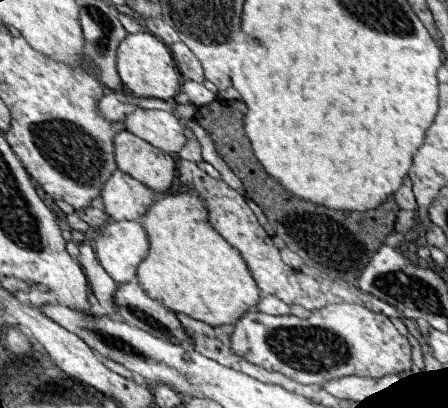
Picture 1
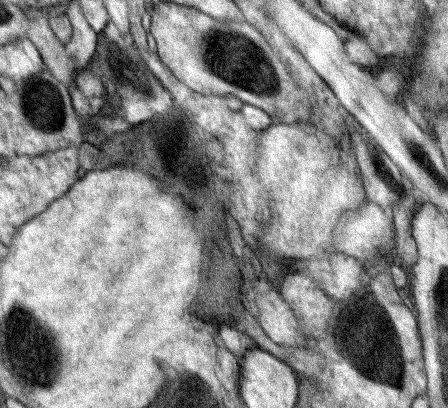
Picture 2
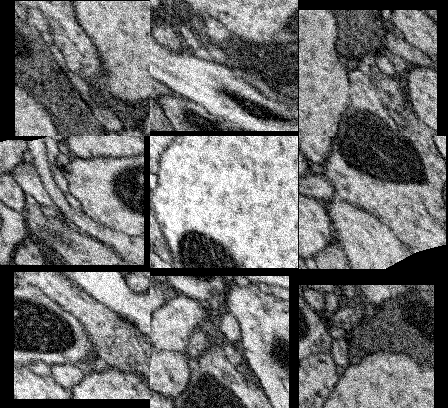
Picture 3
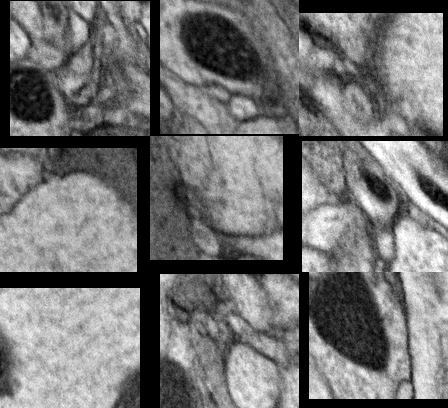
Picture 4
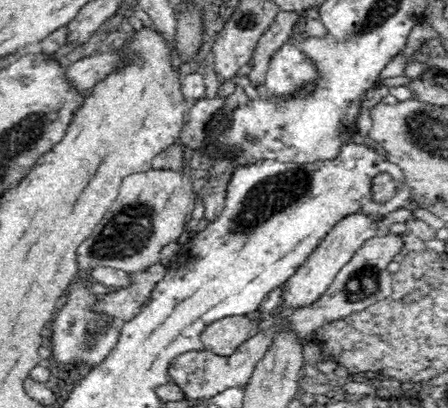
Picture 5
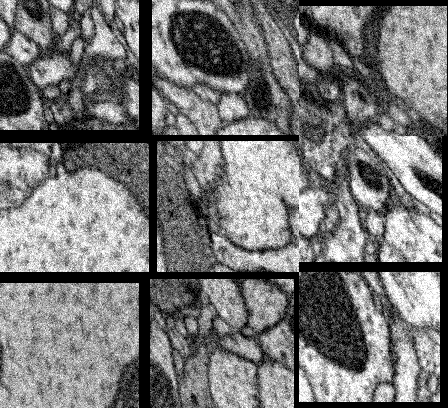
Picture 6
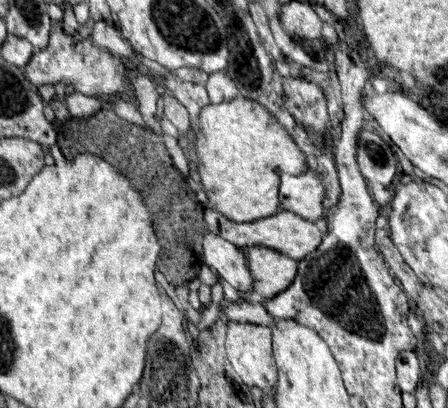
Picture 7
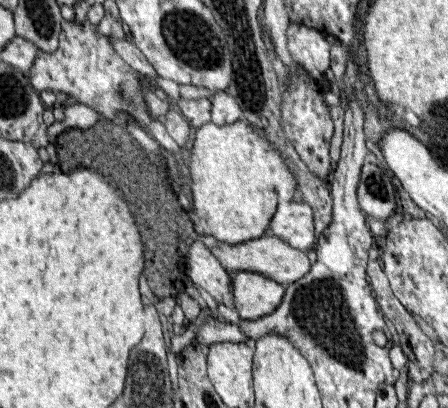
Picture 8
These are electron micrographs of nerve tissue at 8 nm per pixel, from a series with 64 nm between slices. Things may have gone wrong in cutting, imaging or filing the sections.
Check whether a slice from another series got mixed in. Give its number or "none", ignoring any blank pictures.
5

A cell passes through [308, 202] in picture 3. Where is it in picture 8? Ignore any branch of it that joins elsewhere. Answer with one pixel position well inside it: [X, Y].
[230, 365]

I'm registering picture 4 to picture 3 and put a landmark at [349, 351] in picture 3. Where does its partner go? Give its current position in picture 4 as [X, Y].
[62, 160]

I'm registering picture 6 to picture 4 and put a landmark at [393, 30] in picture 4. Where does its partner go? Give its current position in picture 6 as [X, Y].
[396, 23]

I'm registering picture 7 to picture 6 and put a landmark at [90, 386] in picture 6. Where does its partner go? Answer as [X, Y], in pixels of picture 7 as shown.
[116, 364]

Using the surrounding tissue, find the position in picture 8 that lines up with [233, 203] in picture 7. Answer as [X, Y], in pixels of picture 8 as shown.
[230, 225]

